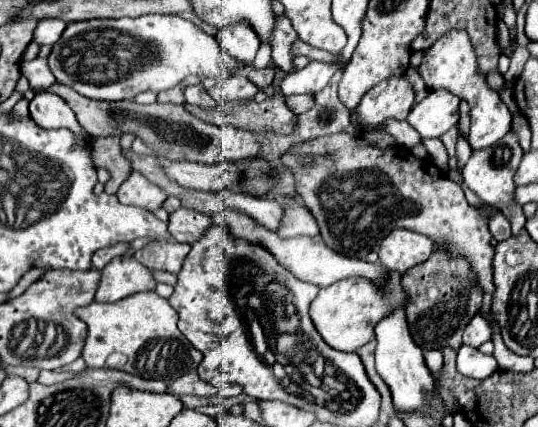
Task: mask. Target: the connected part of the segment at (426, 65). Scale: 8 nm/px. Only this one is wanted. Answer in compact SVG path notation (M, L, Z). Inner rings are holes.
M452 31L452 33L446 33L444 37L440 37L424 53L424 59L422 59L422 65L418 67L418 71L420 71L422 79L426 81L428 89L446 89L446 91L454 93L460 99L468 99L470 117L472 117L468 141L470 141L472 149L490 147L510 131L512 113L504 105L500 95L488 87L486 77L482 73L478 73L476 57L474 57L474 51L472 51L472 45L470 45L470 39L468 39L466 33Z

